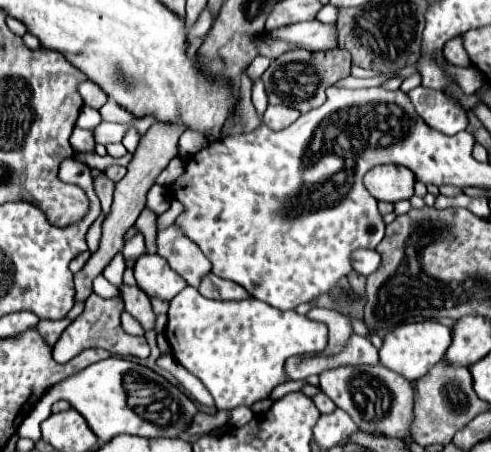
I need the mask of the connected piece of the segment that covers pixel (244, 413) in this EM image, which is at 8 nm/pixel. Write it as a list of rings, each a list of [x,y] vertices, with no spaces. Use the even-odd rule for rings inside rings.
[[[240,406],[231,411],[229,424],[234,428],[239,428],[249,423],[253,417],[255,414],[249,407]]]

